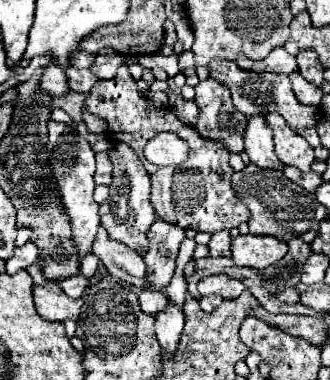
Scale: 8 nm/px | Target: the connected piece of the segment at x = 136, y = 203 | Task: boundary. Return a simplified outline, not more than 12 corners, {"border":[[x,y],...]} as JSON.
{"border":[[124,143],[100,205],[112,239],[144,255],[156,221],[148,173]]}

